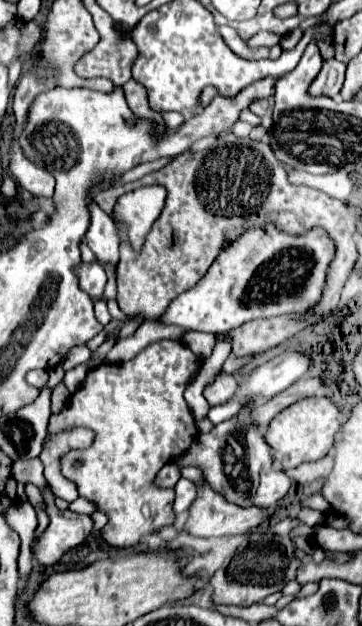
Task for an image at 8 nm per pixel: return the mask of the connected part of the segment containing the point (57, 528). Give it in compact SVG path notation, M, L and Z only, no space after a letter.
M50 489L42 491L42 497L50 523L46 531L32 541L32 559L40 565L54 565L68 549L74 549L86 541L92 531L92 519L80 513L60 511L54 505Z

